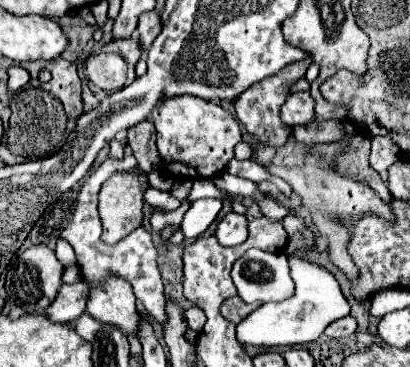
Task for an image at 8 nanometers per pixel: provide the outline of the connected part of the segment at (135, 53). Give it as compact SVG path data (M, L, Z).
M128 37L128 39L114 39L112 43L104 45L102 51L112 51L124 57L124 61L128 63L128 83L132 83L136 79L134 75L134 67L142 55L140 51L140 43L136 43L136 37Z

